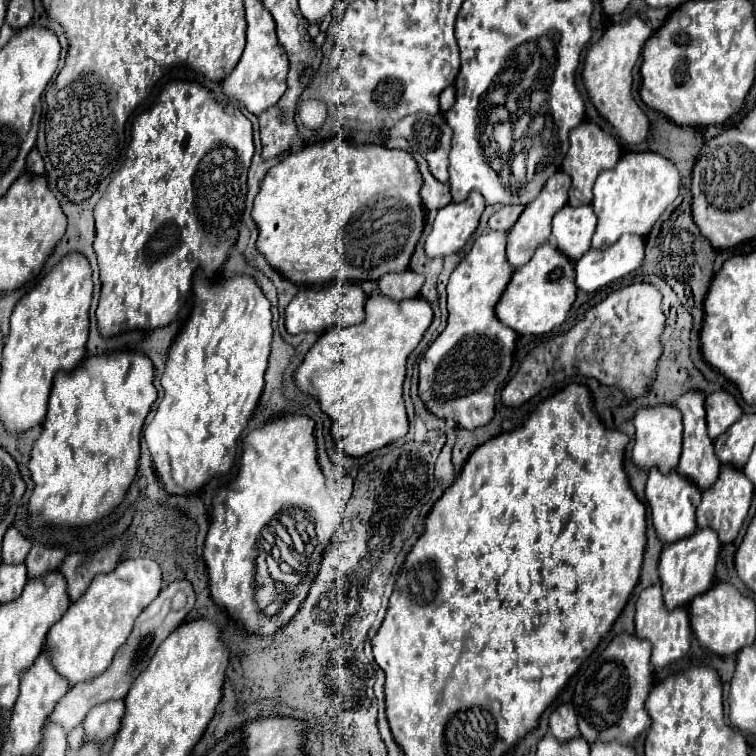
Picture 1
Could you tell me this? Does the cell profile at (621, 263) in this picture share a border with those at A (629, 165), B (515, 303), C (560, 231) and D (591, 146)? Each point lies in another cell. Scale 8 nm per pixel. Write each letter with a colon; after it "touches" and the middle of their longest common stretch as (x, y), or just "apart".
A: touches (617, 239)
B: touches (575, 276)
C: touches (583, 255)
D: apart

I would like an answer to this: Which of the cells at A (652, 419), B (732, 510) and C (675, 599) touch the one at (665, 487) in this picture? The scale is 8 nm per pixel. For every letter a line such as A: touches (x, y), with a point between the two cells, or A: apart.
A: touches (661, 469)
B: touches (696, 508)
C: touches (682, 538)

